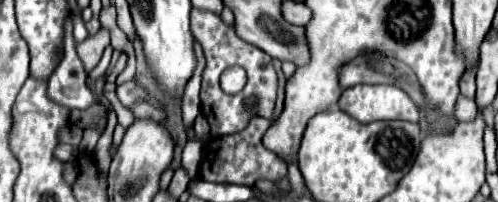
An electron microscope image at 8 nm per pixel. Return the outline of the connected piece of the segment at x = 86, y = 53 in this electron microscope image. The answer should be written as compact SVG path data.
M99 28L99 32L95 36L87 38L81 44L77 44L77 54L79 54L79 58L81 58L81 62L83 62L87 72L91 72L99 64L103 50L109 46L109 40L111 40L109 30L107 28Z

